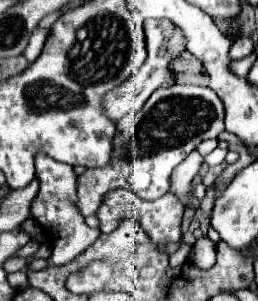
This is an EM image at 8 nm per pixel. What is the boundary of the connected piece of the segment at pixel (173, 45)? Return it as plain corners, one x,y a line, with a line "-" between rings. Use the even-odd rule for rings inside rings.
146,19
144,21
144,33
146,33
146,51
148,57
144,61
144,65
138,69
138,73
134,73
128,81
124,81
122,85
118,85
118,89
114,87
110,93
104,95
102,99
102,111
104,115
118,123
122,117
136,113
142,109
142,105
148,101
148,97
162,85
172,85
174,83
174,73
170,73
168,63
170,59
176,57
176,53
180,53
182,49
186,49
186,41
182,37
182,31
172,23
172,21
162,21
162,19

